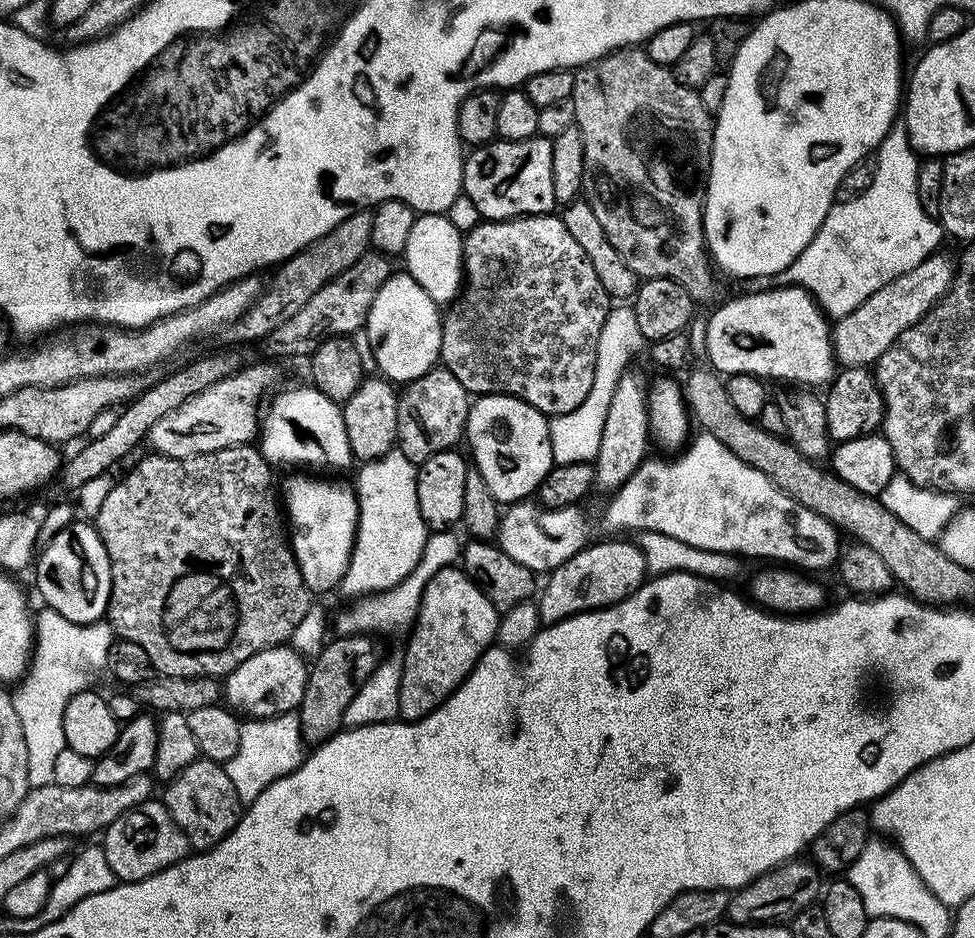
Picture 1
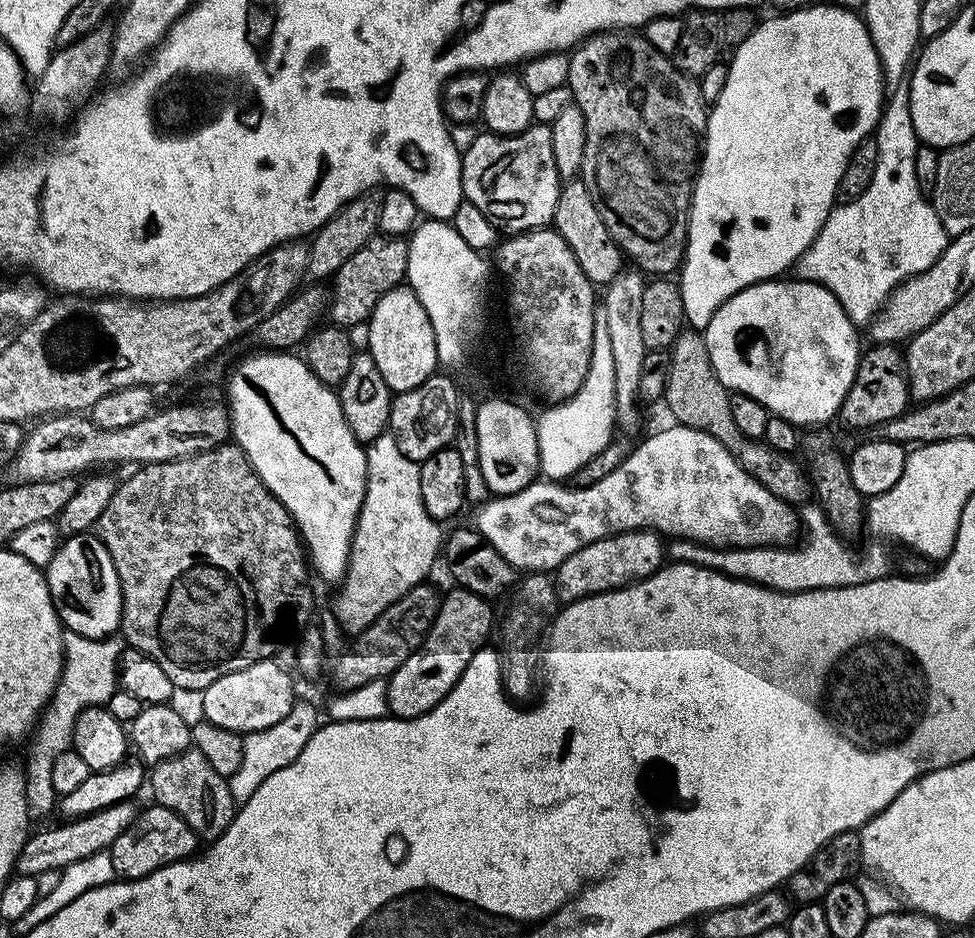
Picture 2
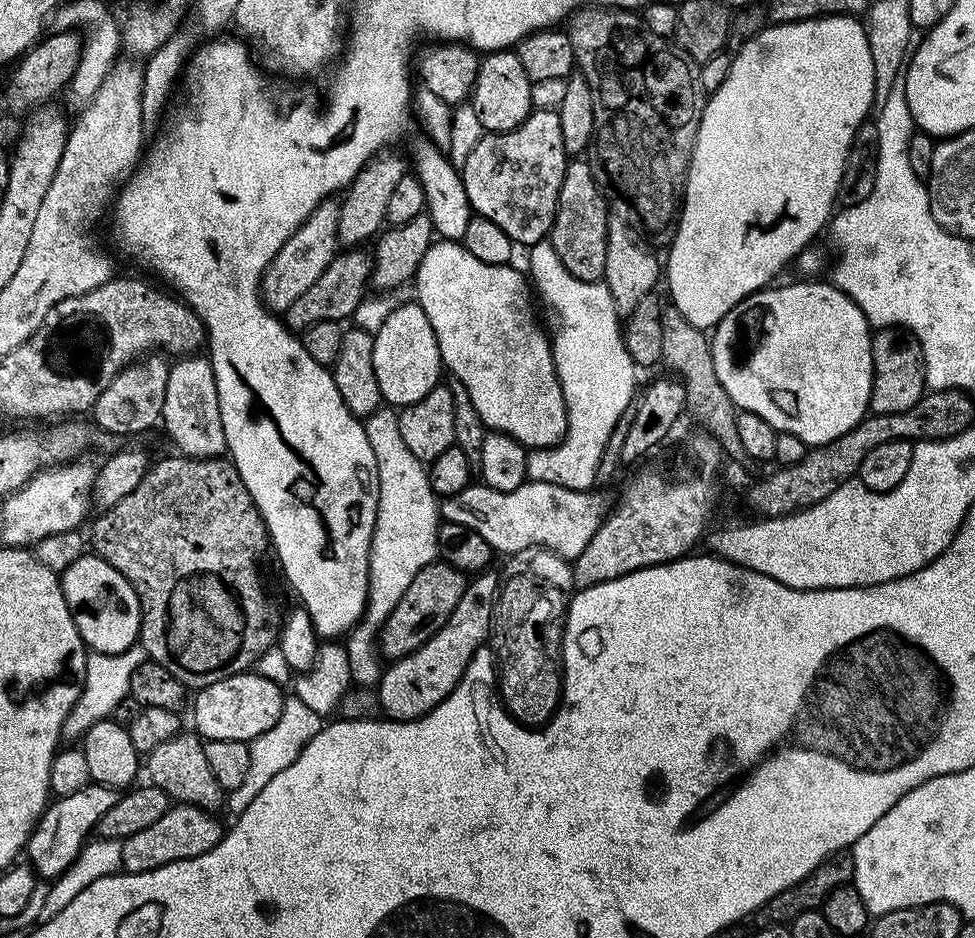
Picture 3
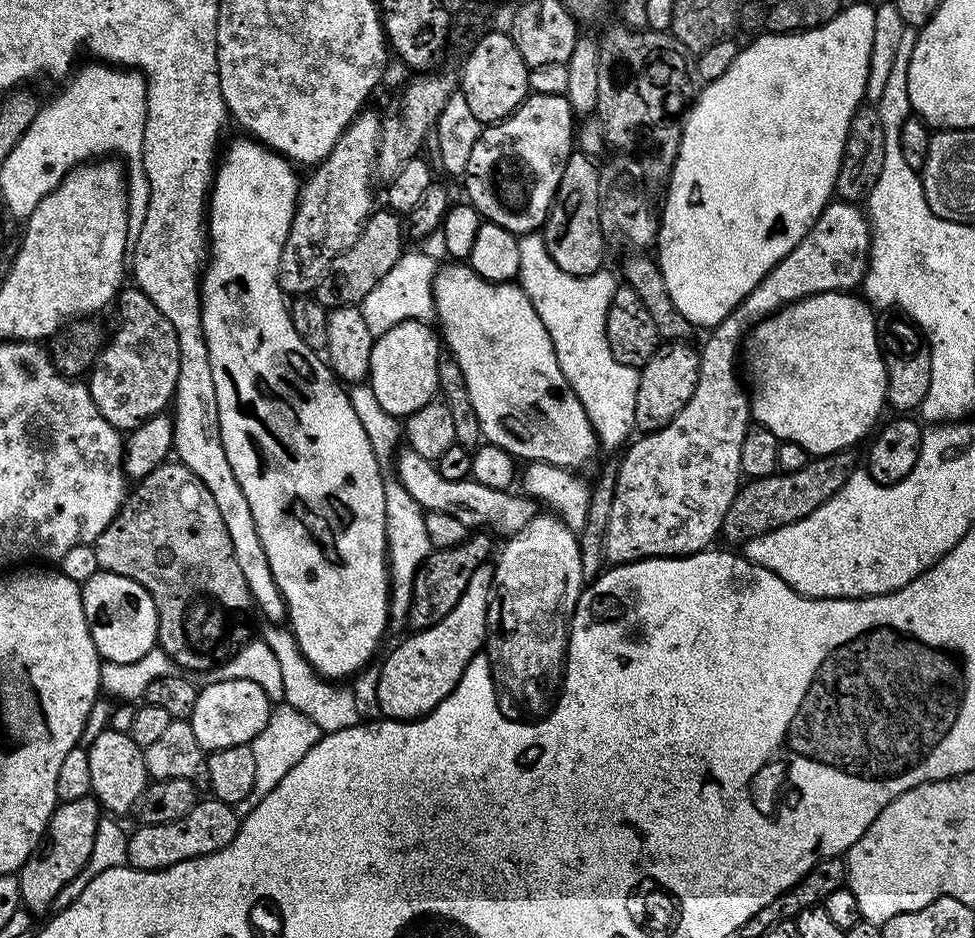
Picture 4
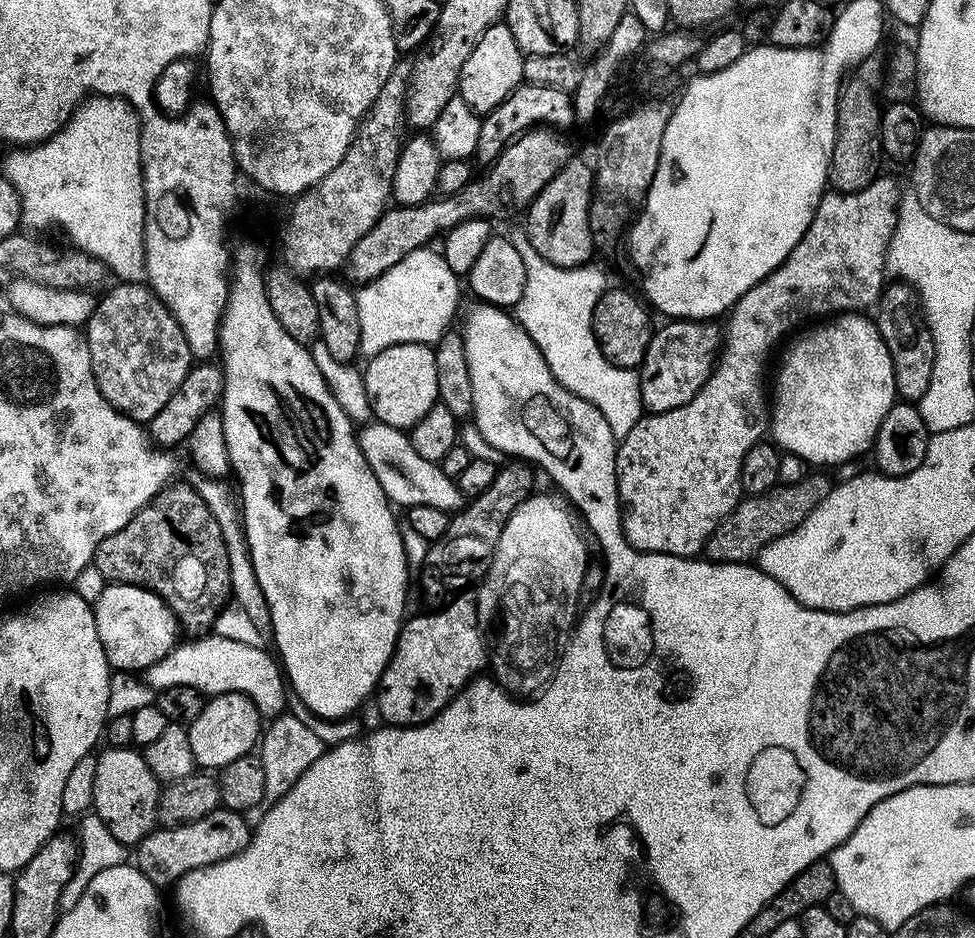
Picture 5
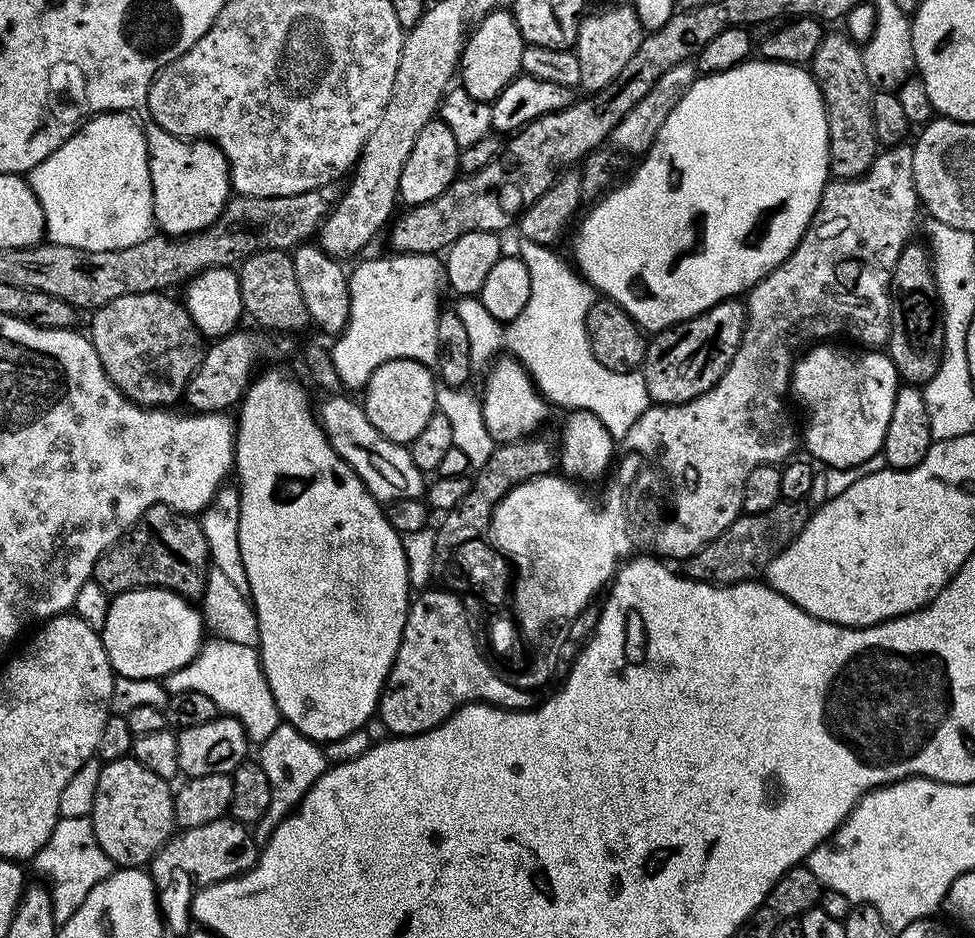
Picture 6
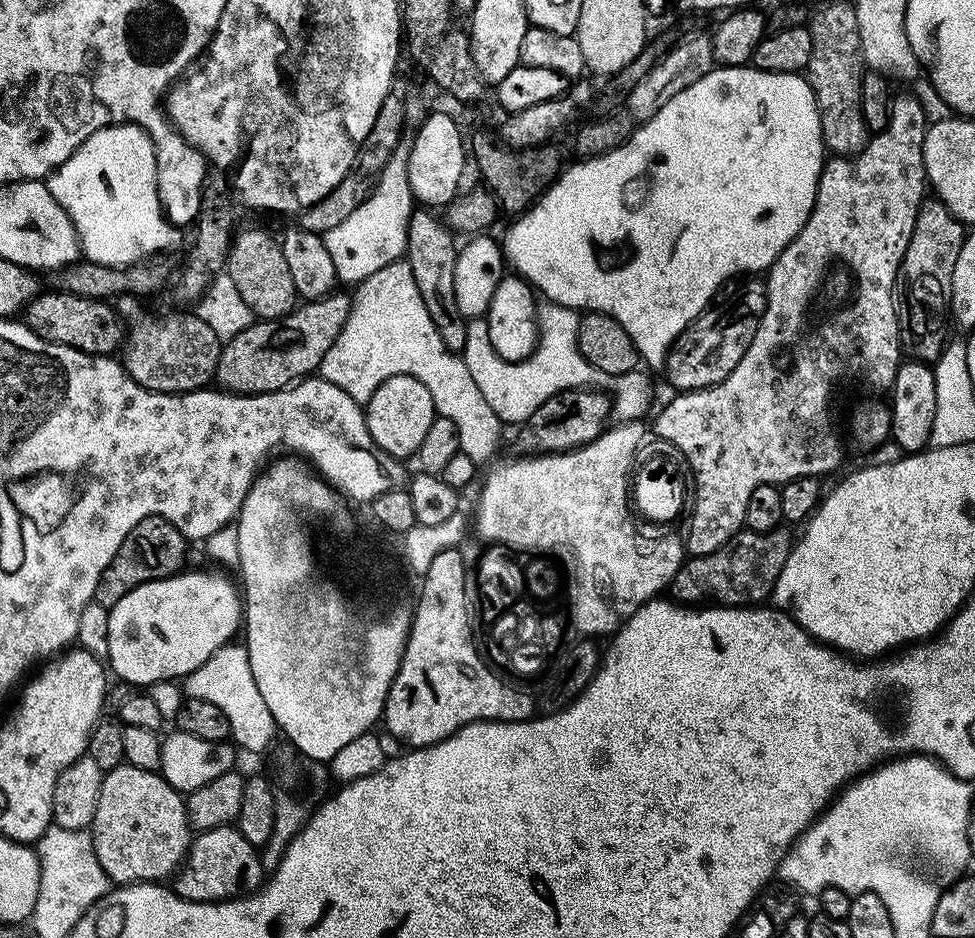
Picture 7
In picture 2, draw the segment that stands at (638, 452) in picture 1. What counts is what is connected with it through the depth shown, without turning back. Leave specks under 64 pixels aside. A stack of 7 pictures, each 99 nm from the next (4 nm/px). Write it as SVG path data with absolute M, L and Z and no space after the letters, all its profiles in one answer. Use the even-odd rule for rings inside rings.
M622 270L602 292L602 323L610 334L610 352L614 354L614 390L616 391L616 423L619 431L632 432L640 424L639 382L646 349L642 342L642 290L646 276L640 270Z

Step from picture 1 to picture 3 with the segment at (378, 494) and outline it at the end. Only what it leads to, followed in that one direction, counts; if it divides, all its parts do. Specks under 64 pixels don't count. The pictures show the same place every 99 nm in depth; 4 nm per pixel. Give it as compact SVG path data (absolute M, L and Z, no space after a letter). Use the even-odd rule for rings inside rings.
M381 406L373 416L363 421L363 425L378 466L380 497L368 559L368 601L360 616L360 623L347 633L346 647L353 685L372 690L379 685L382 675L382 657L378 647L380 632L394 606L402 602L402 594L406 594L410 582L414 582L415 576L437 559L442 517L438 497L432 491L425 465L414 458L406 442L402 442L397 413L391 407Z

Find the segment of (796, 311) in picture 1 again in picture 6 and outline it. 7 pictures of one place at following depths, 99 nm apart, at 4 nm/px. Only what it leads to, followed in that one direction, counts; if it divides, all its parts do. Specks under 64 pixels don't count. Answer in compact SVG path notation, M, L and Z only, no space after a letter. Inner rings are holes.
M821 342L809 347L792 365L790 392L800 399L808 417L802 424L802 444L808 447L807 455L813 461L821 460L832 468L856 468L871 456L879 457L884 447L886 426L890 426L890 410L894 410L894 398L898 387L896 367L884 350L864 350L861 356L847 356L831 343Z

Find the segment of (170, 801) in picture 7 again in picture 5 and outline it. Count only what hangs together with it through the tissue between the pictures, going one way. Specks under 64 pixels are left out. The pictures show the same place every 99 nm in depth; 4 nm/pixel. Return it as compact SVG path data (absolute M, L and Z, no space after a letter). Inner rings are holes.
M108 746L105 749L104 753L96 756L91 811L102 818L102 822L106 822L106 830L110 830L110 834L114 834L118 842L135 846L157 827L156 807L162 784L150 770L150 766L146 766L143 755L135 747Z

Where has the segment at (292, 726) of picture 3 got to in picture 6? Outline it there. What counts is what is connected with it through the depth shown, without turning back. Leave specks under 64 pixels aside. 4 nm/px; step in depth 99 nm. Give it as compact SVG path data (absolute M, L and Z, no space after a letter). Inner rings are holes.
M287 722L280 723L278 730L274 730L274 734L270 734L270 738L259 745L258 752L258 763L262 770L266 770L266 778L270 782L270 806L266 806L266 814L251 829L254 842L257 846L262 846L270 842L270 834L274 834L276 827L299 805L310 786L322 778L330 765L323 747L317 741L306 738L306 734Z

